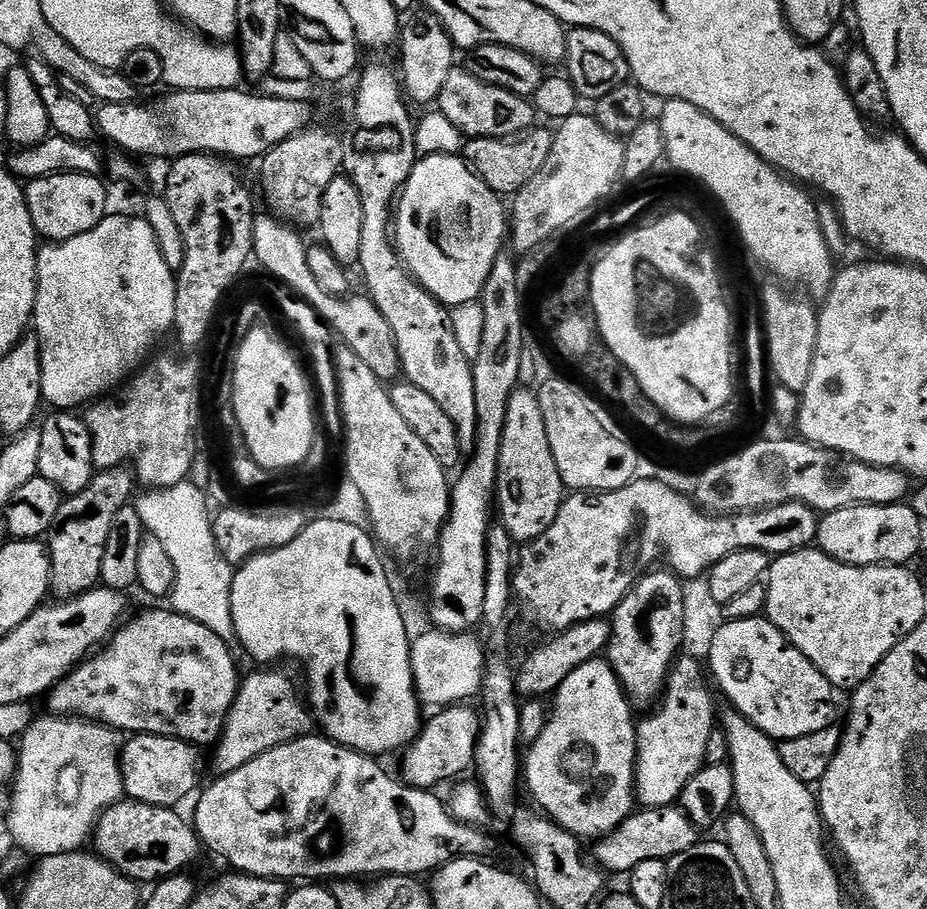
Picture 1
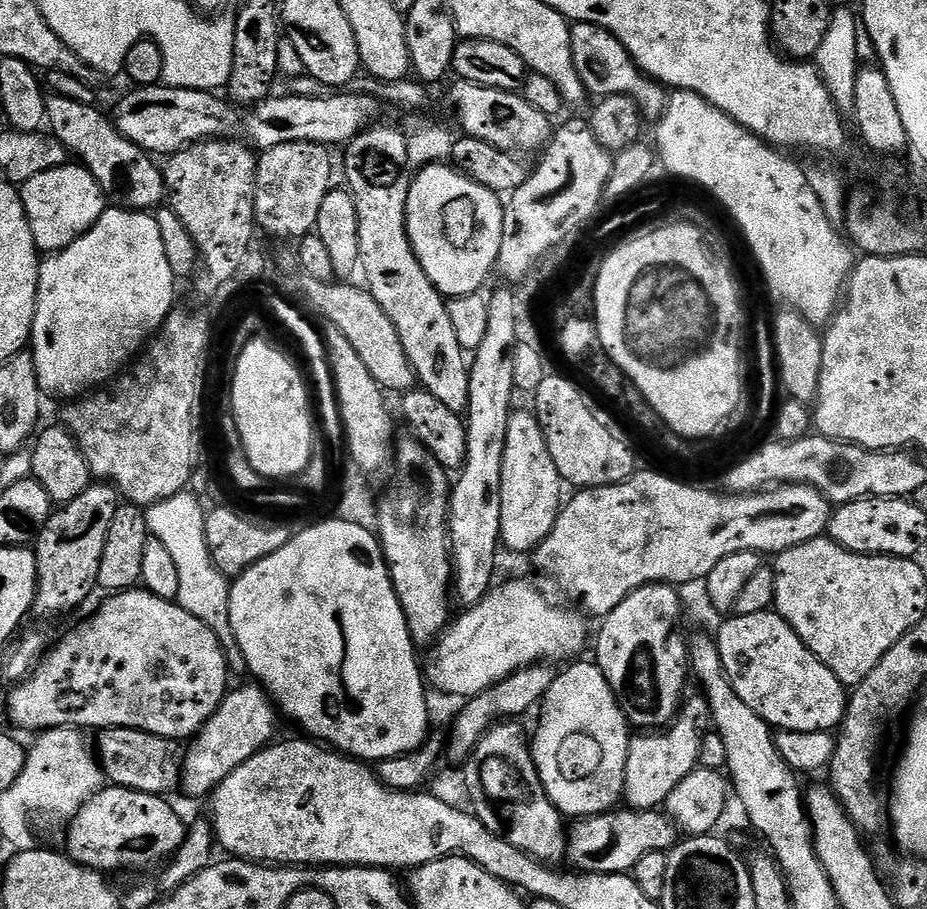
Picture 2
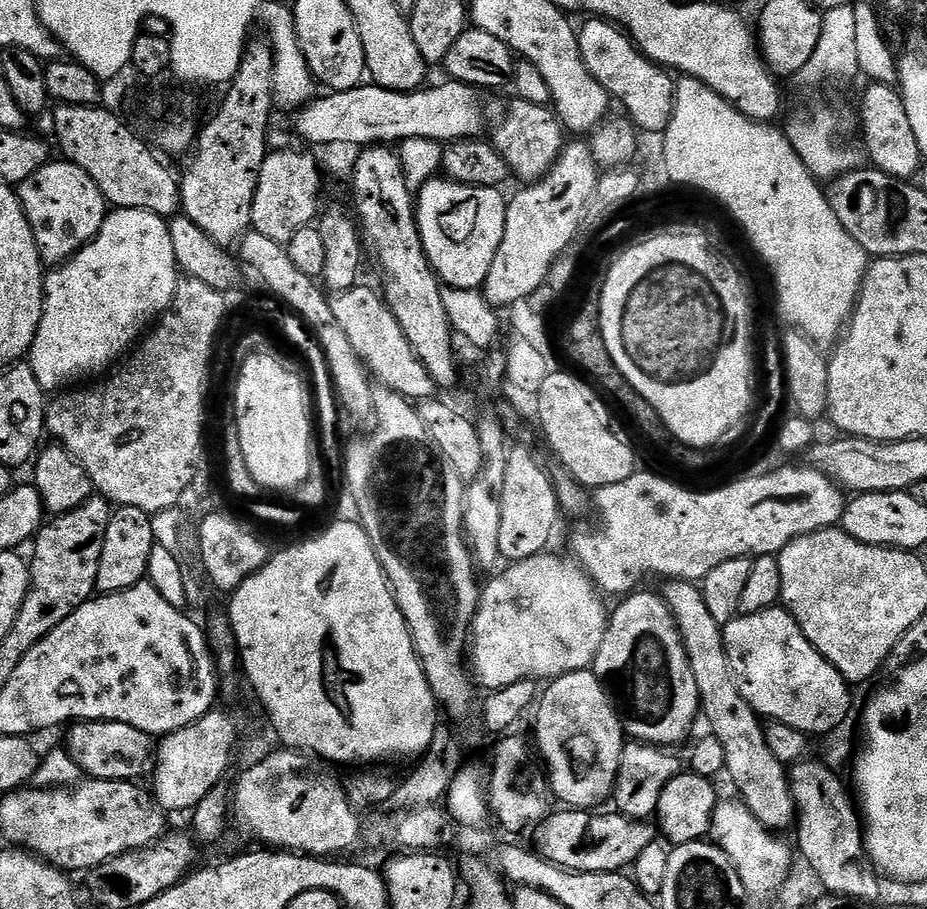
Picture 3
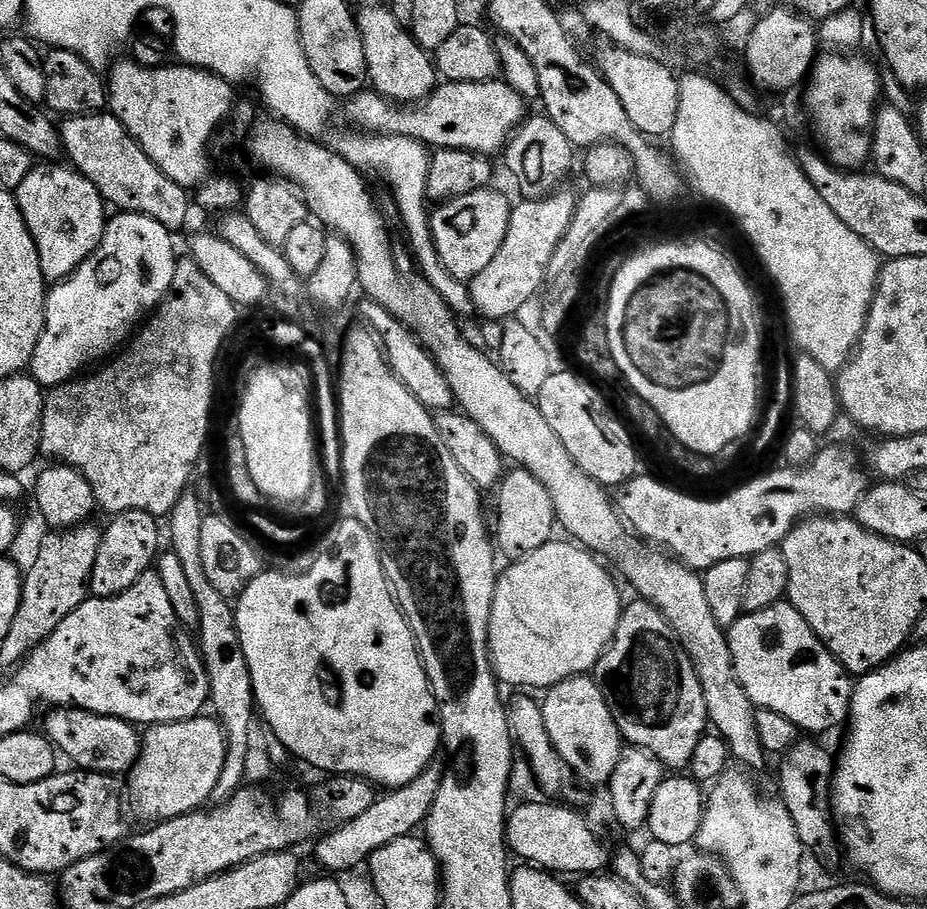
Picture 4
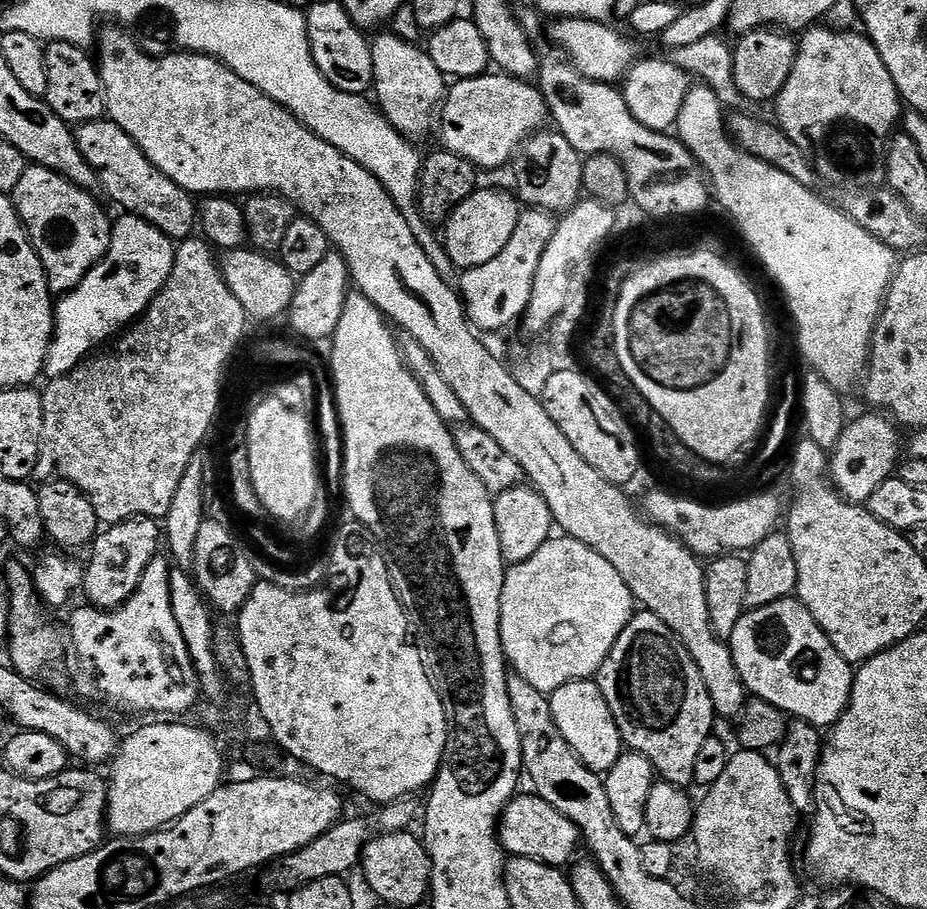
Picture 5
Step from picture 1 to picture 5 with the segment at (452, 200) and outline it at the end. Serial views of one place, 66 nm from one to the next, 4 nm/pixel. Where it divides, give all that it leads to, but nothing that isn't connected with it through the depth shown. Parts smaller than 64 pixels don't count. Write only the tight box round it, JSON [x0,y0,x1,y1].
[442,191,522,269]

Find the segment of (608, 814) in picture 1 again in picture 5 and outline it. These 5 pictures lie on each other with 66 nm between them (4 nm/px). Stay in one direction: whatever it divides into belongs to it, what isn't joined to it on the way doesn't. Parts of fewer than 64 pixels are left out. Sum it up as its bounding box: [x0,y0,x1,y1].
[550,682,622,774]

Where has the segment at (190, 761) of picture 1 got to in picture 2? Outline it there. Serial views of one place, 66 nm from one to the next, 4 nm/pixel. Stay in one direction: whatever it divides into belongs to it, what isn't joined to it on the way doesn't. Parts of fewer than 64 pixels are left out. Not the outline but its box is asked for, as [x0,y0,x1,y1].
[98,728,182,796]

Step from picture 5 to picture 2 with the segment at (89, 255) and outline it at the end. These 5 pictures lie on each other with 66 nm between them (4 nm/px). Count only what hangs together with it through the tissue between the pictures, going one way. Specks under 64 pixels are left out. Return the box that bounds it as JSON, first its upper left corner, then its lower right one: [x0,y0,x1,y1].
[18,162,106,254]

